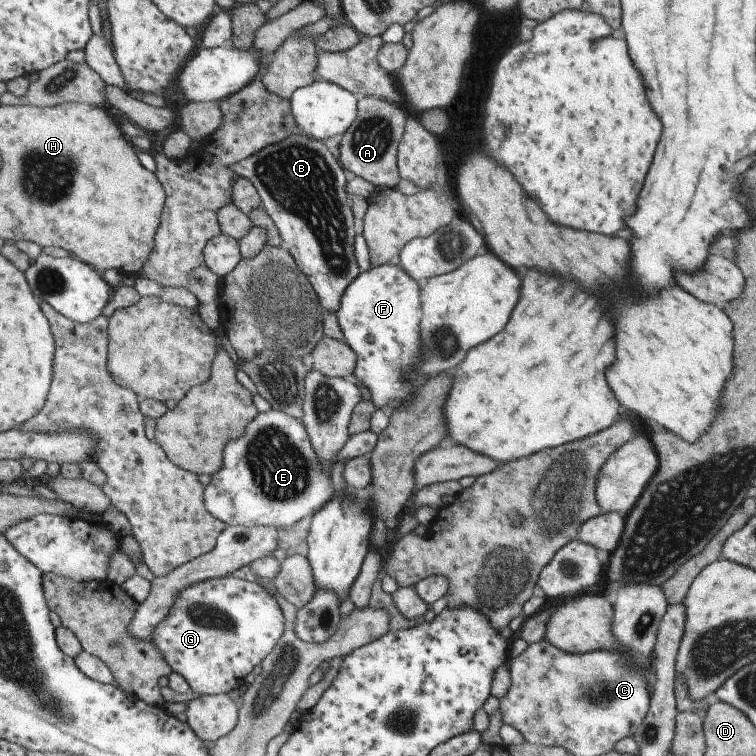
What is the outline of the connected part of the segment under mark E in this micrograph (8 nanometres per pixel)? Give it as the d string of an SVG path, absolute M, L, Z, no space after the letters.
M273 408L259 413L240 439L228 442L223 466L206 485L206 505L213 517L228 526L264 527L273 525L291 529L307 517L313 518L336 492L330 481L330 469L342 458L370 456L380 435L372 431L354 434L339 451L331 465L323 465L305 424Z

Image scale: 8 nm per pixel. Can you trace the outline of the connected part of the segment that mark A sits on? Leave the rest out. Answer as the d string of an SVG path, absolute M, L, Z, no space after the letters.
M360 97L358 117L340 140L339 159L344 168L375 186L385 186L391 190L397 188L402 178L398 167L398 150L405 134L407 119L407 114L391 101L377 97Z

